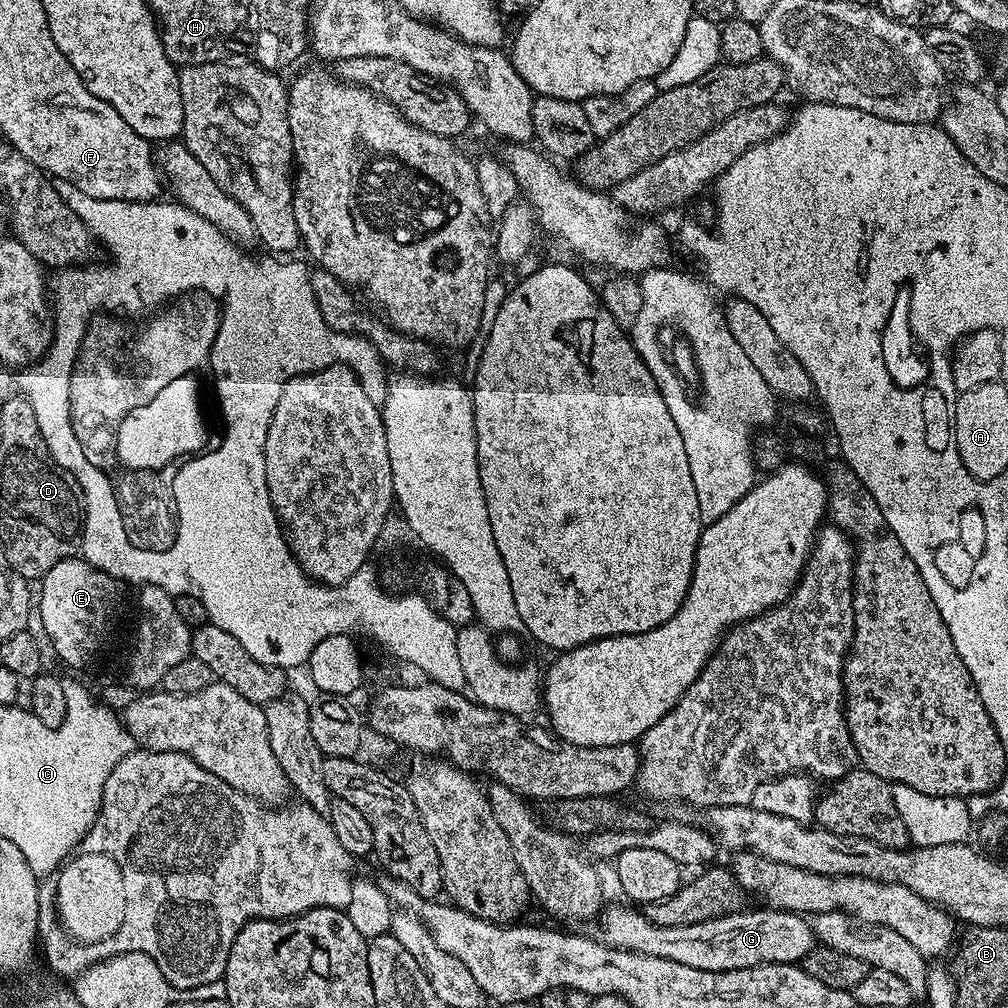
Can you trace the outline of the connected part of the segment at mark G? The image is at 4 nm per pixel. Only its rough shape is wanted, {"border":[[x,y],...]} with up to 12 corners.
{"border":[[756,906],[694,926],[637,907],[598,917],[610,948],[694,970],[795,964],[817,947],[799,912]]}

